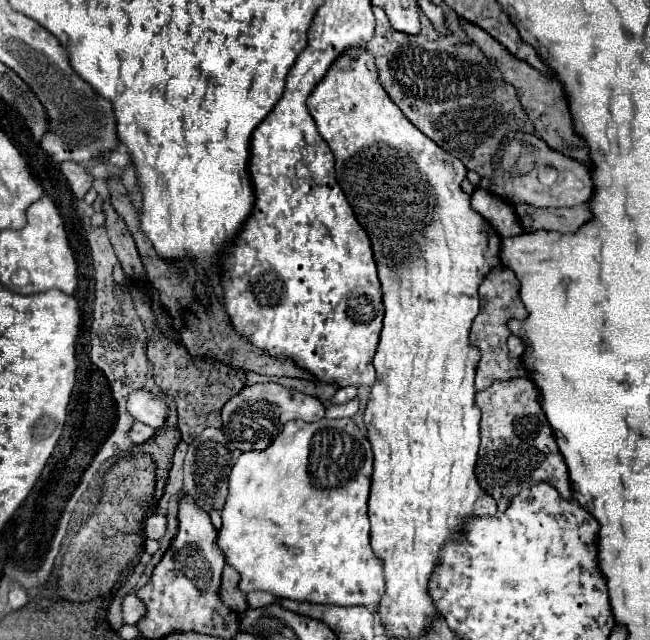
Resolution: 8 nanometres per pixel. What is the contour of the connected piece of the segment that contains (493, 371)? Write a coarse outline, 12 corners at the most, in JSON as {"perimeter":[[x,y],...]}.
{"perimeter":[[498,264],[480,284],[470,342],[480,350],[476,390],[526,376],[508,358],[506,322],[528,312],[514,272]]}

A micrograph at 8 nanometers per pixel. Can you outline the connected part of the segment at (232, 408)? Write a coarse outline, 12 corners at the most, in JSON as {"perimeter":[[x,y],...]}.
{"perimeter":[[280,384],[244,386],[222,408],[242,452],[266,450],[286,422],[318,422],[318,398]]}

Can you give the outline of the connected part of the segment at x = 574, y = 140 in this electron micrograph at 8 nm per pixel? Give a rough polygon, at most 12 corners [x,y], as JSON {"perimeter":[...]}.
{"perimeter":[[482,28],[464,32],[494,62],[554,150],[588,164],[558,80],[514,58]]}

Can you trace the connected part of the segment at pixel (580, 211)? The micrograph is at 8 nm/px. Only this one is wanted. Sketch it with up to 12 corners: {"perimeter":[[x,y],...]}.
{"perimeter":[[516,204],[526,232],[576,232],[588,218],[588,206],[534,208]]}

